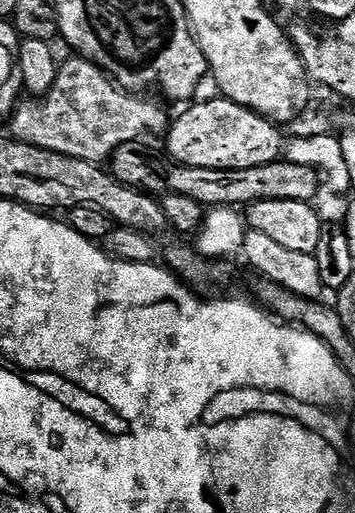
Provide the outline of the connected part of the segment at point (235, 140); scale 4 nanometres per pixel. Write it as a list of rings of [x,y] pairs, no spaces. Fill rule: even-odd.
[[[216,98],[205,100],[202,104],[194,103],[181,117],[174,119],[167,129],[169,136],[168,155],[178,164],[187,166],[207,166],[215,170],[251,170],[251,166],[267,166],[271,162],[282,159],[283,139],[282,129],[273,121],[249,108],[239,106],[233,100]]]

